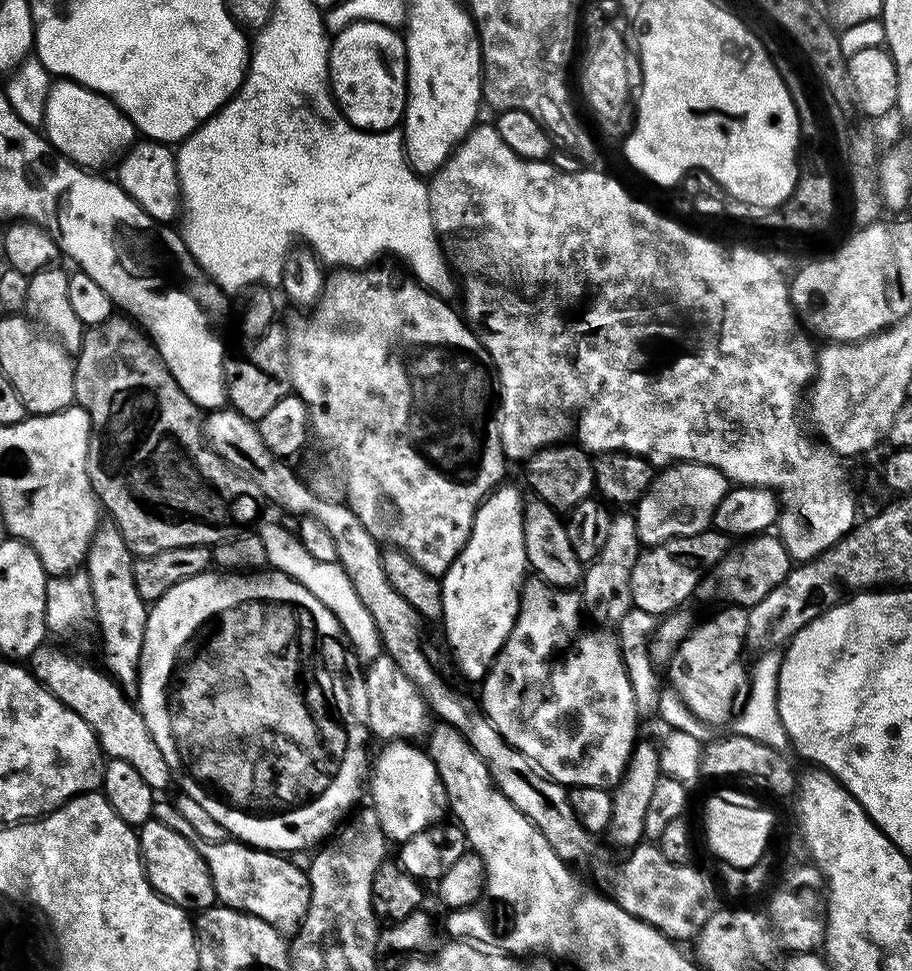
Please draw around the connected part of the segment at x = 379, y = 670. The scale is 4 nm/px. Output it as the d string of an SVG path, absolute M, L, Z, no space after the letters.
M381 654L367 665L366 675L364 676L366 686L366 698L368 699L368 731L373 737L376 736L380 742L412 742L417 738L423 737L430 728L430 709L420 696L420 691L402 674L402 670L392 661L387 654Z

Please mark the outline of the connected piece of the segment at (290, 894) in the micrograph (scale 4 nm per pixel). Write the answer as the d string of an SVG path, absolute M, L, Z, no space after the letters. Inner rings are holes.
M157 799L152 805L152 819L178 830L202 854L206 866L212 875L217 901L223 907L237 908L248 916L274 926L281 934L289 938L300 935L310 910L310 886L308 873L303 867L291 864L289 857L275 852L266 852L254 848L235 838L224 840L207 840L178 809L166 801Z

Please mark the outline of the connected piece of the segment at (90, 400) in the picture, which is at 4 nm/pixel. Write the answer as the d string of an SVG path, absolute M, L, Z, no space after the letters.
M113 314L108 319L98 322L97 325L89 327L84 333L80 352L75 353L74 363L76 365L74 370L75 403L87 410L92 423L92 430L88 434L88 473L92 489L96 491L96 499L100 501L103 511L121 532L126 546L133 554L149 556L158 554L162 550L174 550L178 546L198 546L199 544L215 546L224 540L233 540L236 536L243 536L246 530L251 529L257 523L256 515L260 512L262 497L256 481L239 472L238 469L232 468L210 447L204 436L201 409L182 392L182 388L174 380L159 350L150 339L149 333L135 319L124 314Z

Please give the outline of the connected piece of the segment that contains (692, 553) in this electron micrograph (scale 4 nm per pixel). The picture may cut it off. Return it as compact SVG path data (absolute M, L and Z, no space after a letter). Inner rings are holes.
M705 530L689 536L675 536L666 542L647 545L630 570L631 607L663 618L676 605L696 596L700 581L715 569L716 563L729 551L729 537L715 530Z

